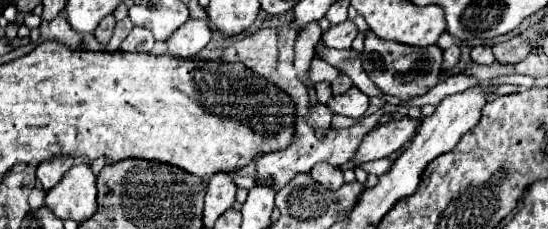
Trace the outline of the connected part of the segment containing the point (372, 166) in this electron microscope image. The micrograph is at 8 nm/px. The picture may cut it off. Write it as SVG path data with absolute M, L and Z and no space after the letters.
M385 158L385 160L373 160L373 162L369 162L369 164L359 164L359 168L363 168L365 172L369 172L369 174L375 174L375 176L381 176L381 174L385 174L387 170L389 170L389 166L391 166L391 162Z

